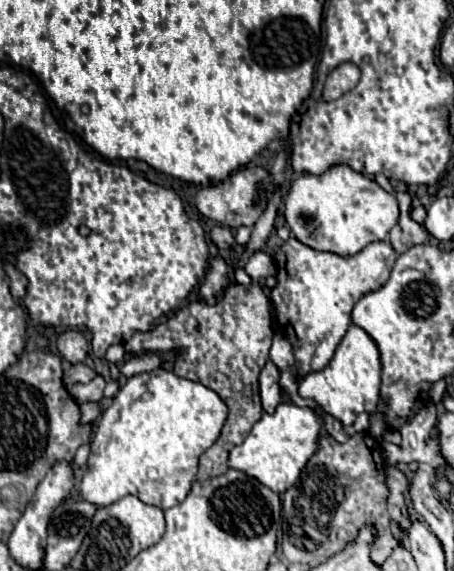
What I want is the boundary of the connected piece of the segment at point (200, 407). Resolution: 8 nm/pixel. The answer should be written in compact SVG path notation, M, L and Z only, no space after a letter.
M166 367L126 379L94 427L90 445L92 451L80 483L80 495L96 507L112 505L126 495L136 495L140 501L160 509L170 509L182 503L196 477L198 457L218 439L226 415L228 407L218 397L218 393L202 383L178 377Z

